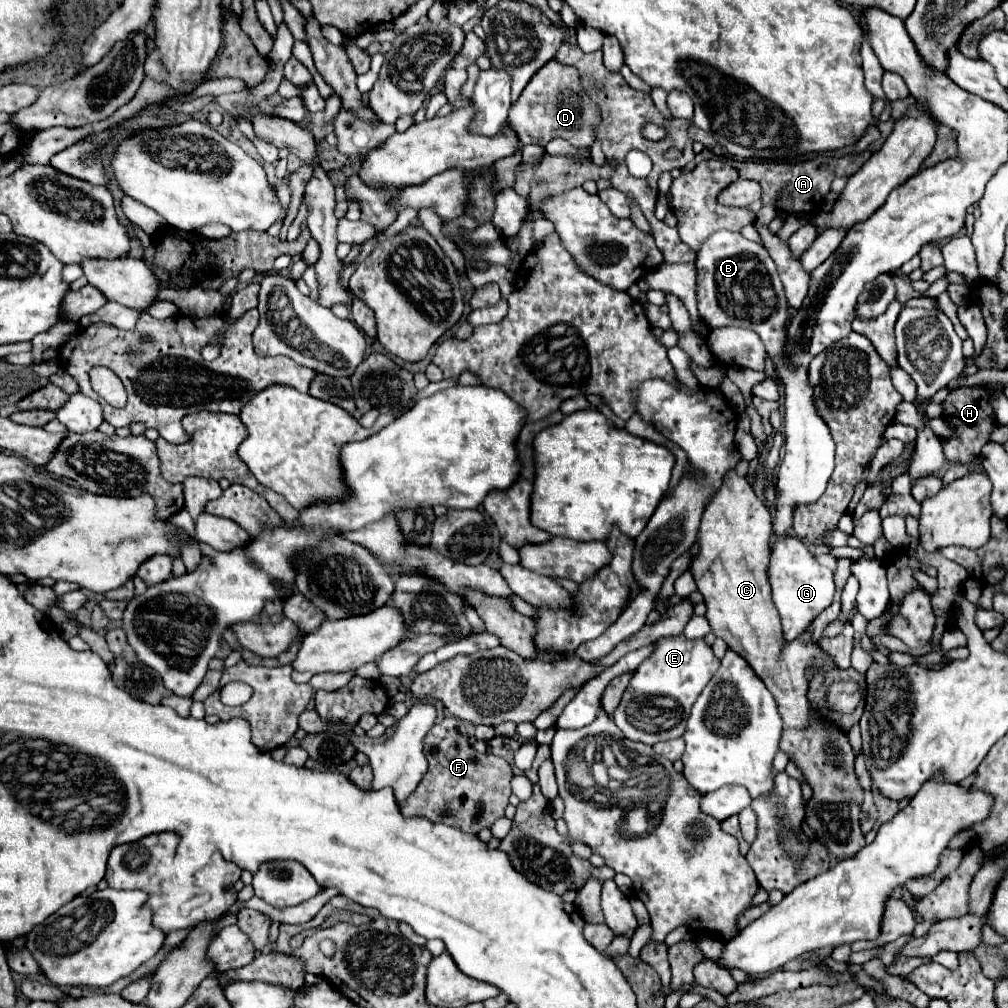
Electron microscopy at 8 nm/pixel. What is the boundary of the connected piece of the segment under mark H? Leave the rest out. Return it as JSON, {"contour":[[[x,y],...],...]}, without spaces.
{"contour":[[[990,382],[984,388],[980,384],[980,386],[972,386],[972,388],[956,388],[956,390],[950,390],[948,398],[942,402],[942,408],[944,408],[942,418],[954,430],[954,436],[940,438],[948,462],[970,466],[974,460],[980,458],[982,446],[986,442],[990,442],[990,434],[996,428],[996,416],[994,416],[992,400],[996,398],[994,396],[996,392],[1002,392],[1002,388],[1004,386],[998,384],[998,382]]]}

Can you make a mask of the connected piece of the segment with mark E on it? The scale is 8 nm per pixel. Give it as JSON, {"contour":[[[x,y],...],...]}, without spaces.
{"contour":[[[678,634],[656,640],[652,654],[634,670],[632,680],[612,716],[614,724],[624,732],[626,738],[650,746],[662,740],[680,738],[692,704],[718,668],[720,658],[714,656],[704,638],[688,640]]]}

